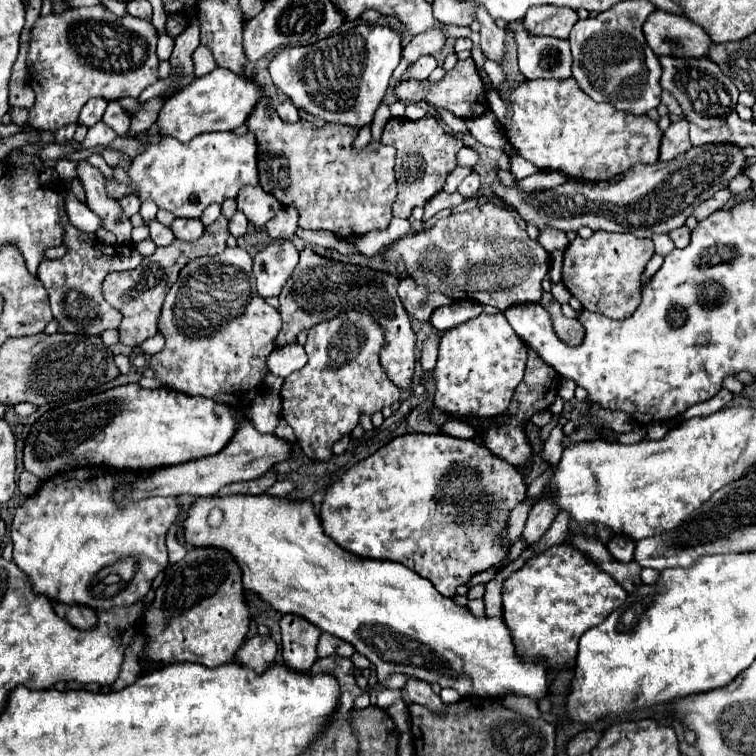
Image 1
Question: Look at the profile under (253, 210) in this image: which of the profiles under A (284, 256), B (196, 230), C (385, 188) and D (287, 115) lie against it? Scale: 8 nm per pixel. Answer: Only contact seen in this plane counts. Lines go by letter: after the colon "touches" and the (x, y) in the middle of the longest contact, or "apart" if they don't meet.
A: apart
B: apart
C: touches (272, 194)
D: apart

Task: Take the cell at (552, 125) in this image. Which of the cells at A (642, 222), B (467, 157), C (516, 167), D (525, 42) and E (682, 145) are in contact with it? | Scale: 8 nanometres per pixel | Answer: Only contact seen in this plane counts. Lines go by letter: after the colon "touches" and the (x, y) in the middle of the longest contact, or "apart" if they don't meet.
A: touches (616, 175)
B: apart
C: touches (527, 160)
D: touches (549, 78)
E: touches (660, 145)

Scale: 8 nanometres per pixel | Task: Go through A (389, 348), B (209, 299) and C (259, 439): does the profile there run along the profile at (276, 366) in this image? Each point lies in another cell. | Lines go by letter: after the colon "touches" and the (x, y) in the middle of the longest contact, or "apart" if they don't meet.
A: touches (285, 345)
B: touches (266, 360)
C: apart

